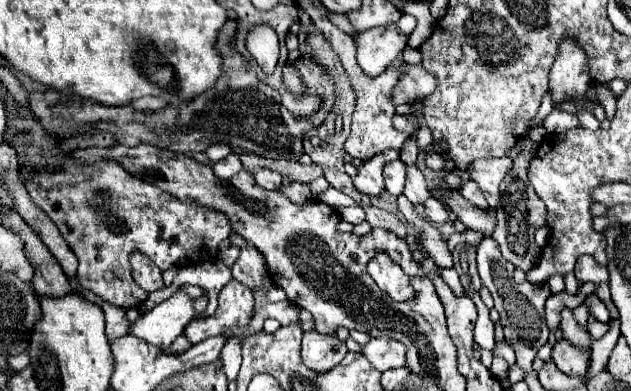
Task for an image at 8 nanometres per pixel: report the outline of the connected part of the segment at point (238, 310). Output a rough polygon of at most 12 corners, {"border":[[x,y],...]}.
{"border":[[223,286],[217,312],[185,328],[193,344],[225,332],[241,336],[253,310],[251,290]]}

